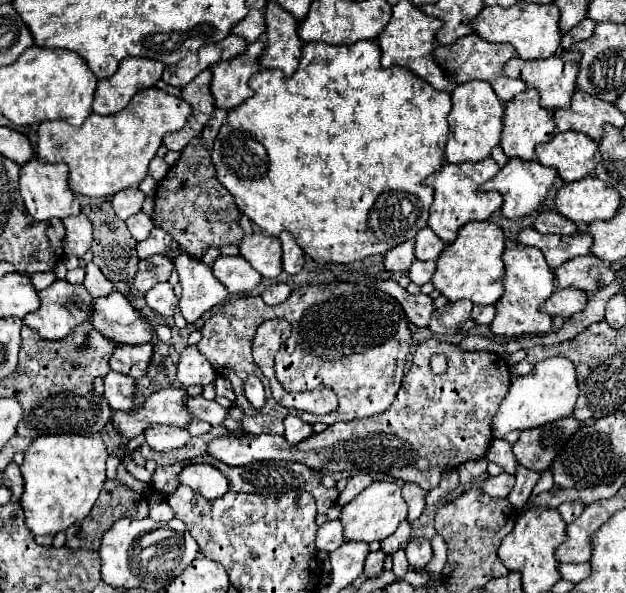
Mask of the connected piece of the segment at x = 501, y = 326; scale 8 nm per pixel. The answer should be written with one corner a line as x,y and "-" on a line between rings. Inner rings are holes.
514,244
508,246
502,254
506,274
504,274
504,296
496,304
496,318
490,324
490,330
496,336
518,338
524,334
546,334
552,328
552,318
540,312
540,302
554,292
554,272
548,268
542,252
534,246

